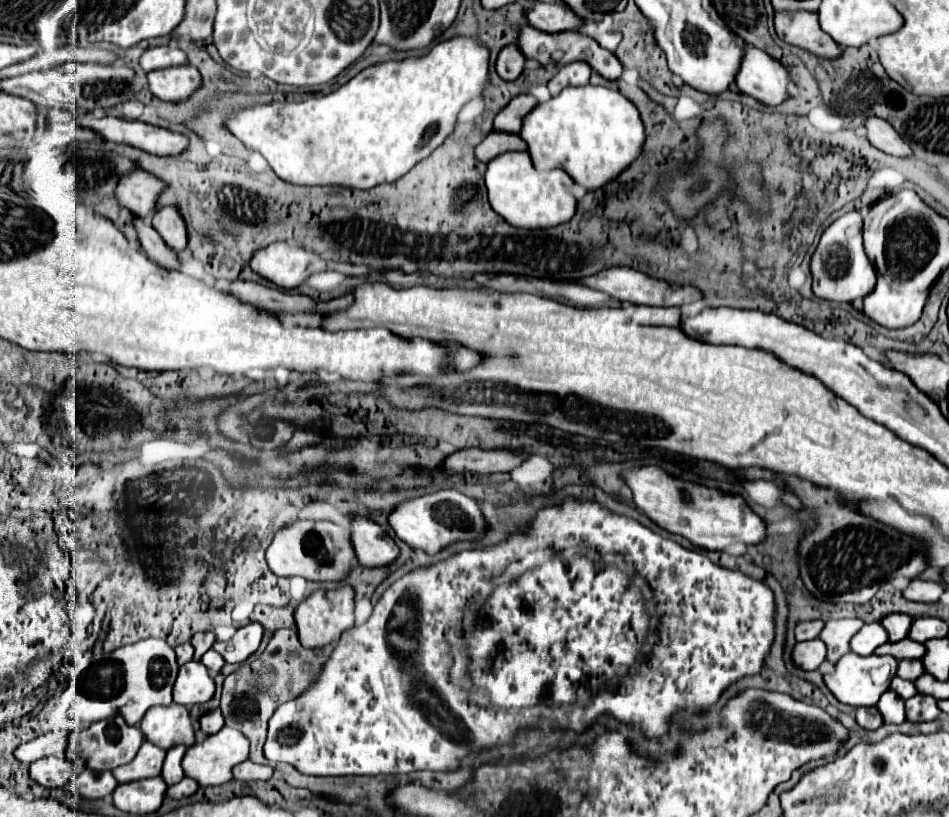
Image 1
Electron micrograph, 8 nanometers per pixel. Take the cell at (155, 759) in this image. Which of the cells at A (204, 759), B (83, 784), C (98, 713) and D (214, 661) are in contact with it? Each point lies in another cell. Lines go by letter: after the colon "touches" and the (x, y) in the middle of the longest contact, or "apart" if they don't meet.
A: apart
B: touches (113, 777)
C: apart
D: apart

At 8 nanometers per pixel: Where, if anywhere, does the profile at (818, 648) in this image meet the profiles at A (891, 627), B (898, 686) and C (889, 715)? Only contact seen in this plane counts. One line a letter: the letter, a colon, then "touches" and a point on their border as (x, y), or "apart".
A: apart
B: apart
C: apart

